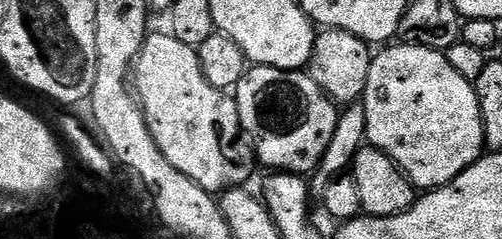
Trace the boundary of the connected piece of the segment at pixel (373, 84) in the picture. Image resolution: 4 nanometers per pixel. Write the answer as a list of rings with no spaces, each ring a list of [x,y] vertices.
[[[391,44],[380,50],[383,51],[371,59],[369,80],[361,99],[363,118],[367,121],[366,141],[384,150],[420,191],[447,186],[485,153],[483,113],[474,85],[457,73],[442,50],[406,44]]]

